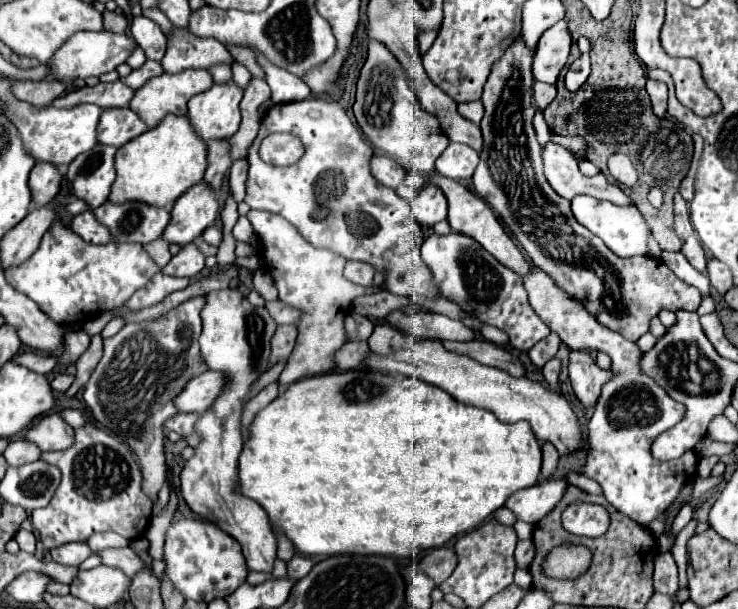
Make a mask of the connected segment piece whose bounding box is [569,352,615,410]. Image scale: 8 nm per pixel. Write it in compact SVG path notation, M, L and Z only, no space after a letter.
M571 352L569 354L569 380L575 396L583 404L585 410L593 408L599 400L599 392L607 380L611 380L615 372L603 370L595 364L595 360L587 352Z

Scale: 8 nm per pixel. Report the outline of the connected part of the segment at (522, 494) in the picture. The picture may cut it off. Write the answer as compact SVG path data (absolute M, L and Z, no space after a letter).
M545 480L541 484L535 484L531 488L515 492L505 506L523 522L537 524L555 504L563 498L563 492L567 490L567 484L563 480Z

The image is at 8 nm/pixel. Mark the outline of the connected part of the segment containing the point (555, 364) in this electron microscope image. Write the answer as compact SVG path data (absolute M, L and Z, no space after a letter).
M553 358L553 360L549 360L549 362L545 364L543 376L545 376L545 380L551 384L551 388L559 388L559 386L557 386L559 372L561 372L561 360L559 360L559 358Z

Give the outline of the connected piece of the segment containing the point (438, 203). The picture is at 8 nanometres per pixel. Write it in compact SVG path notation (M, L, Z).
M425 186L413 204L413 212L417 212L417 222L421 226L431 228L447 218L447 200L439 188Z

